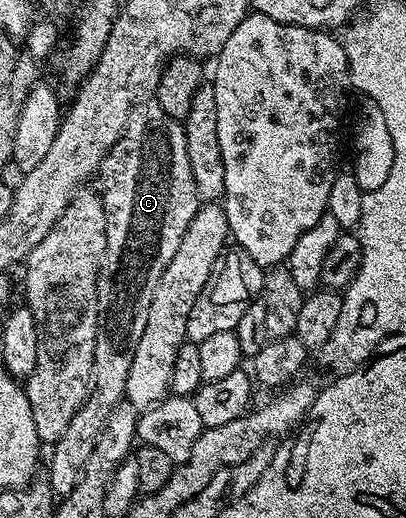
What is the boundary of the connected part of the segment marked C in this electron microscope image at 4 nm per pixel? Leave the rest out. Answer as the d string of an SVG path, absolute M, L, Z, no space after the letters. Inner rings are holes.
M145 100L134 106L125 125L125 131L121 133L119 140L110 148L107 156L101 162L100 178L99 193L101 203L105 206L105 255L101 258L101 271L97 273L97 343L95 344L95 360L93 361L93 381L89 387L89 395L86 396L85 402L75 412L75 416L71 419L71 424L67 424L67 432L63 432L63 436L57 442L52 443L51 446L53 455L49 458L47 481L54 495L57 496L70 494L75 488L75 484L79 484L81 473L87 468L87 460L91 460L91 452L95 452L95 444L107 424L107 416L111 416L111 412L125 398L127 376L131 372L131 360L135 356L136 346L139 345L139 336L143 336L143 327L147 324L147 308L151 308L151 296L155 296L155 284L159 284L159 276L163 276L163 268L167 268L167 264L171 264L171 256L175 256L175 251L179 249L179 244L183 244L183 236L187 232L187 228L191 224L199 205L197 189L195 188L195 176L191 174L191 160L187 157L185 127L178 119L167 116L167 112L155 100Z

